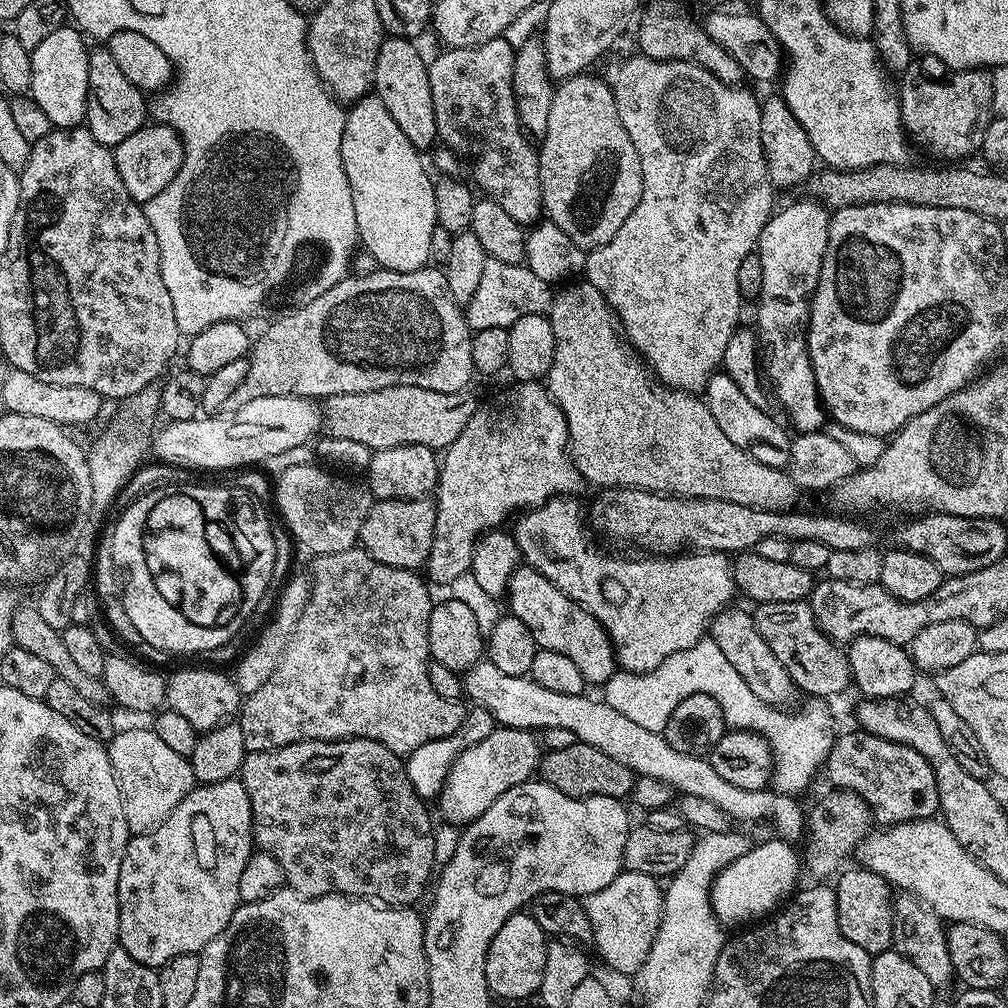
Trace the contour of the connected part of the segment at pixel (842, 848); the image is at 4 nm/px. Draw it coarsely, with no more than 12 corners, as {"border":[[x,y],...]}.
{"border":[[845,788],[806,816],[802,868],[824,882],[845,867],[874,821]]}

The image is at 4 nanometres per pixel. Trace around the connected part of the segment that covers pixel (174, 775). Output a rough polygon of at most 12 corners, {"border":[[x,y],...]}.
{"border":[[151,727],[107,745],[132,836],[190,794],[192,761]]}

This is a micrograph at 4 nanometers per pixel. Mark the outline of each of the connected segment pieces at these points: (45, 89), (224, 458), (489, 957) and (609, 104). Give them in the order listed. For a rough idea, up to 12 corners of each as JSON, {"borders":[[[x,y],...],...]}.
{"borders":[[[65,26],[32,53],[30,95],[53,128],[88,114],[89,45]],[[307,396],[169,420],[151,455],[220,472],[263,465],[321,431]],[[524,910],[484,959],[493,997],[535,997],[549,937]],[[607,79],[555,85],[543,215],[600,248],[642,198]]]}

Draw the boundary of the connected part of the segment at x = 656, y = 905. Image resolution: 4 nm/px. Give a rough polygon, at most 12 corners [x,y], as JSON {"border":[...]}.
{"border":[[621,870],[587,897],[591,943],[634,974],[658,934],[657,877]]}

